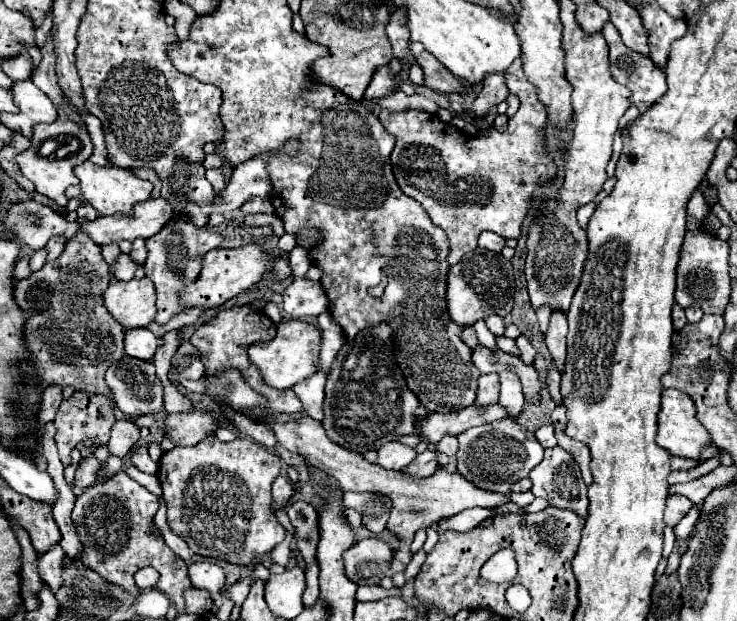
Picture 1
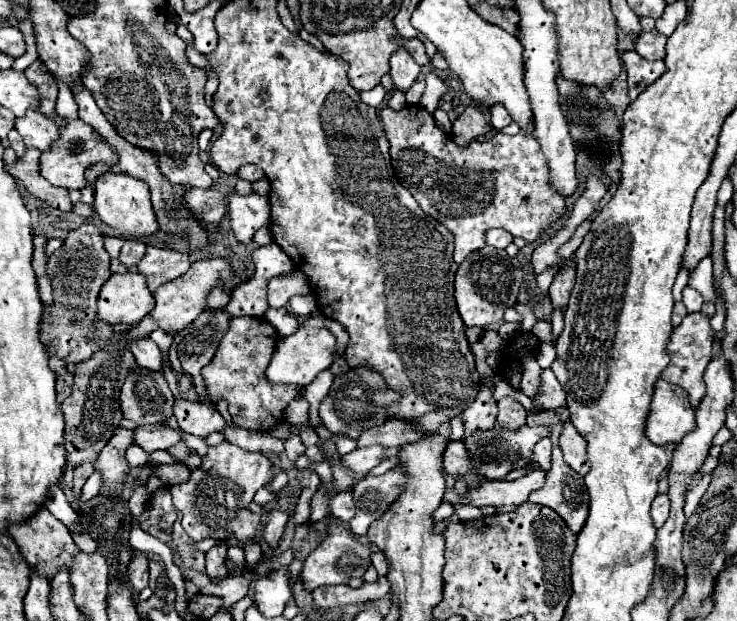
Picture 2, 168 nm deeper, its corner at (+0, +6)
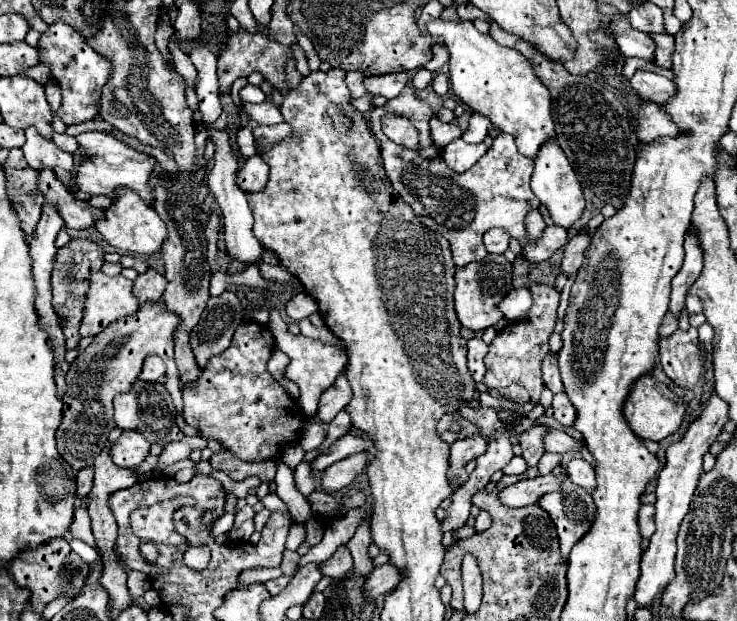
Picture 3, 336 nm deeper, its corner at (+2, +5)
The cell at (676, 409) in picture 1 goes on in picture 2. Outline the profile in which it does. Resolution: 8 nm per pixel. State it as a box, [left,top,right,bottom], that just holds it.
[646,379,696,445]

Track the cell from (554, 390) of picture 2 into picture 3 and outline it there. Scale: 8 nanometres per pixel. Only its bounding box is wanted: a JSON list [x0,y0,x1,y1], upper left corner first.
[552,392,576,426]

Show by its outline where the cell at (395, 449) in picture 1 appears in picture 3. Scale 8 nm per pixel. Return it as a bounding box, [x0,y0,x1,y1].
[322,452,370,492]

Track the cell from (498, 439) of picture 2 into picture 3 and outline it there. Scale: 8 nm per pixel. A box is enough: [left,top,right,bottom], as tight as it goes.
[542,428,580,454]

